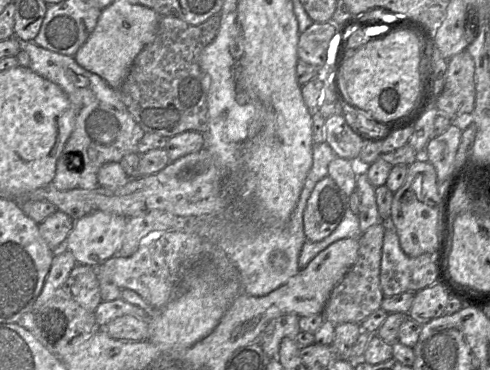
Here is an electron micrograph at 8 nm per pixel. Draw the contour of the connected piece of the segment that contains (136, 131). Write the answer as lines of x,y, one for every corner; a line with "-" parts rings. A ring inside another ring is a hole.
18,40
21,50
30,56
30,69
57,84
68,96
75,114
75,127
57,164
53,185
62,191
96,190
99,170
110,163
120,163
130,154
138,154
138,146
146,134
112,88
100,76
81,67
75,56
44,49
33,41

